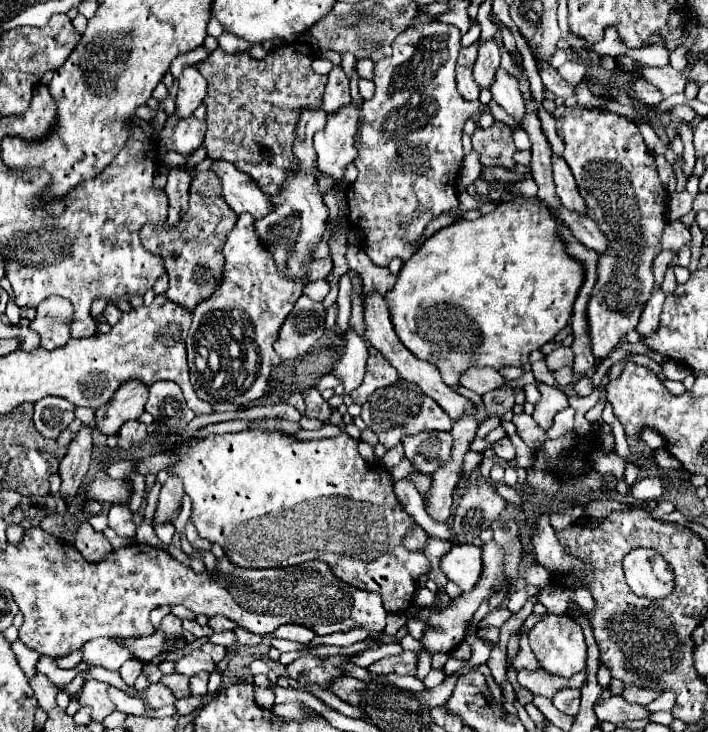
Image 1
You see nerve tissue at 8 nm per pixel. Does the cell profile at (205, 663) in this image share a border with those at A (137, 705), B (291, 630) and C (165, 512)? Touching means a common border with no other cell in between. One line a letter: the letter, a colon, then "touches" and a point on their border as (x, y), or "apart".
A: apart
B: apart
C: apart

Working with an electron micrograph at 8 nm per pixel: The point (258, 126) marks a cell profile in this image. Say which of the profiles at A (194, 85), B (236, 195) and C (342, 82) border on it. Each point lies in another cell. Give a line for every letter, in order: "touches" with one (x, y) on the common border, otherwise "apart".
A: touches (205, 79)
B: touches (243, 173)
C: touches (324, 91)

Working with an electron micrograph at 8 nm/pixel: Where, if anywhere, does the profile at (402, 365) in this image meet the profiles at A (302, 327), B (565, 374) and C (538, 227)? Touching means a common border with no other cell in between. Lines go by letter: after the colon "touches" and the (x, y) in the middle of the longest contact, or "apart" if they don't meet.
A: apart
B: apart
C: touches (409, 349)

